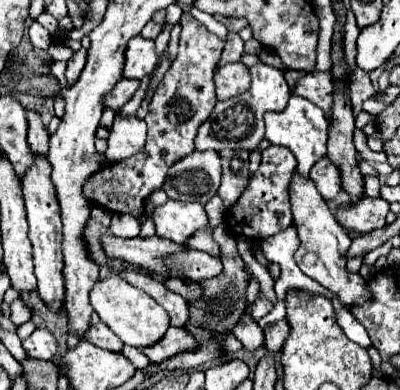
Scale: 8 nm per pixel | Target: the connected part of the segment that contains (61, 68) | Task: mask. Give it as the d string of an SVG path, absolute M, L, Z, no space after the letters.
M53 61L52 67L52 74L56 79L59 81L60 90L64 89L64 87L68 87L68 83L65 78L65 63L63 61Z

